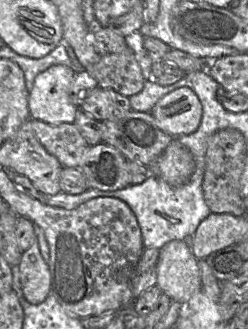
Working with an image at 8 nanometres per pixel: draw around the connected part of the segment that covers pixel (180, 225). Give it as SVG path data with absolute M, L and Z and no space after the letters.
M194 157L195 170L187 183L174 187L162 179L150 175L143 183L128 185L115 191L103 191L89 188L81 194L67 194L62 191L53 196L44 197L43 203L66 210L75 209L79 205L97 197L112 197L124 201L134 213L141 230L145 248L160 249L172 240L183 240L195 233L200 222L210 213L203 191L202 181L205 170L205 157Z

